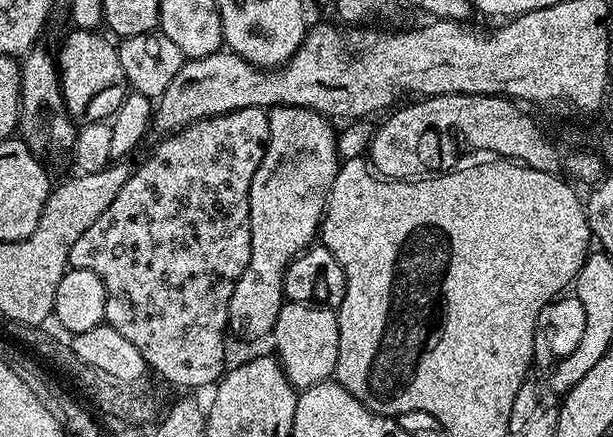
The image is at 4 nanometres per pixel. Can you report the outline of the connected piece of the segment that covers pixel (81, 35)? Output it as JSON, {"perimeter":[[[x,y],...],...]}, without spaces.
{"perimeter":[[[72,29],[69,32],[60,43],[60,55],[55,56],[68,115],[77,125],[111,120],[130,93],[117,44],[111,38],[103,39],[96,31]]]}

